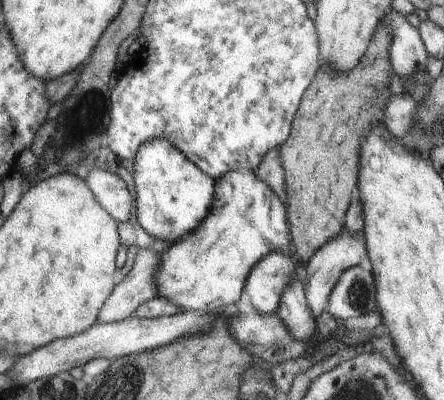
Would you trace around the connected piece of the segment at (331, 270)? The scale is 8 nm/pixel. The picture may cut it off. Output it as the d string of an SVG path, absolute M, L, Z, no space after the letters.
M341 230L341 233L328 243L322 245L302 267L300 274L304 286L304 296L307 306L313 317L319 317L326 310L325 303L332 293L333 286L337 283L340 275L349 267L360 264L367 259L367 250L361 233L349 233Z

